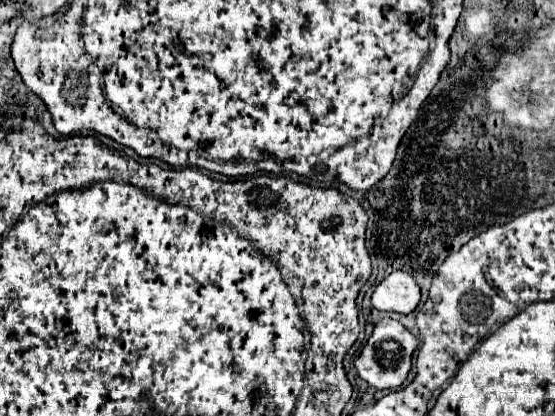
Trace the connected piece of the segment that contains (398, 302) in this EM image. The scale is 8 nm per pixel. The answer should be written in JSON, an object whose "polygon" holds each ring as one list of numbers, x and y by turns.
{"polygon":[[394,271,372,293,372,305,380,311,410,313,420,303,420,287,406,271]]}

